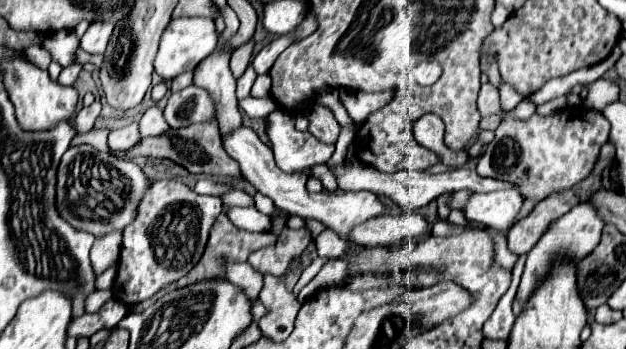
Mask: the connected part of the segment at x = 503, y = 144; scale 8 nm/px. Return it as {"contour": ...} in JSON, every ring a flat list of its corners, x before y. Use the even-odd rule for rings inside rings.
{"contour":[[567,107,547,117,533,115,525,120,507,117,495,130,495,139,477,157,477,173,517,183,519,193,525,197,517,219,523,219,541,199,589,177,607,137,609,123,605,115,585,107]]}

